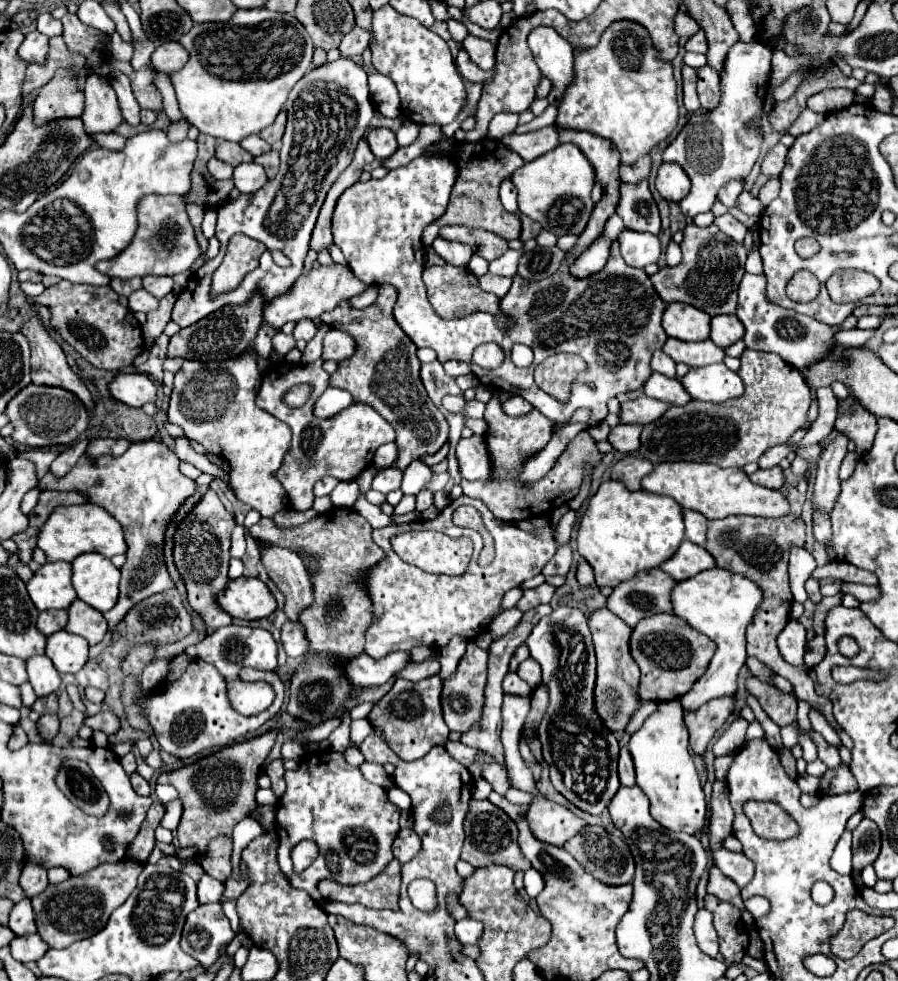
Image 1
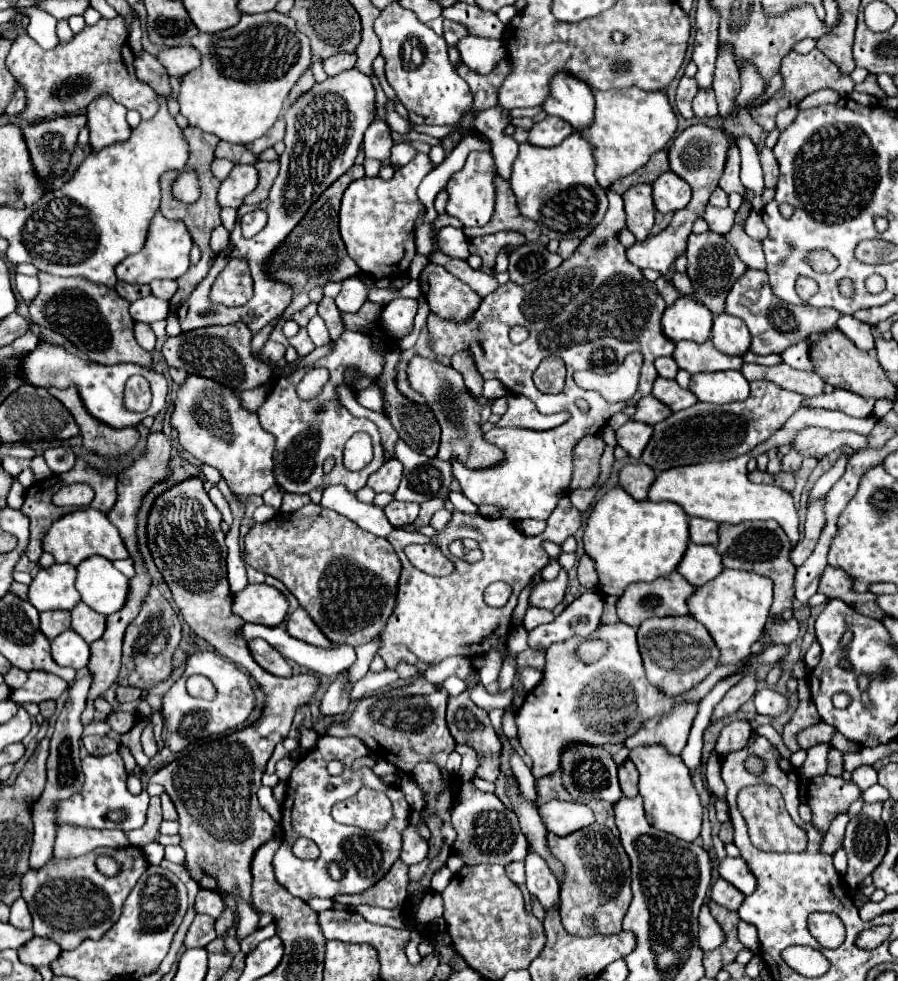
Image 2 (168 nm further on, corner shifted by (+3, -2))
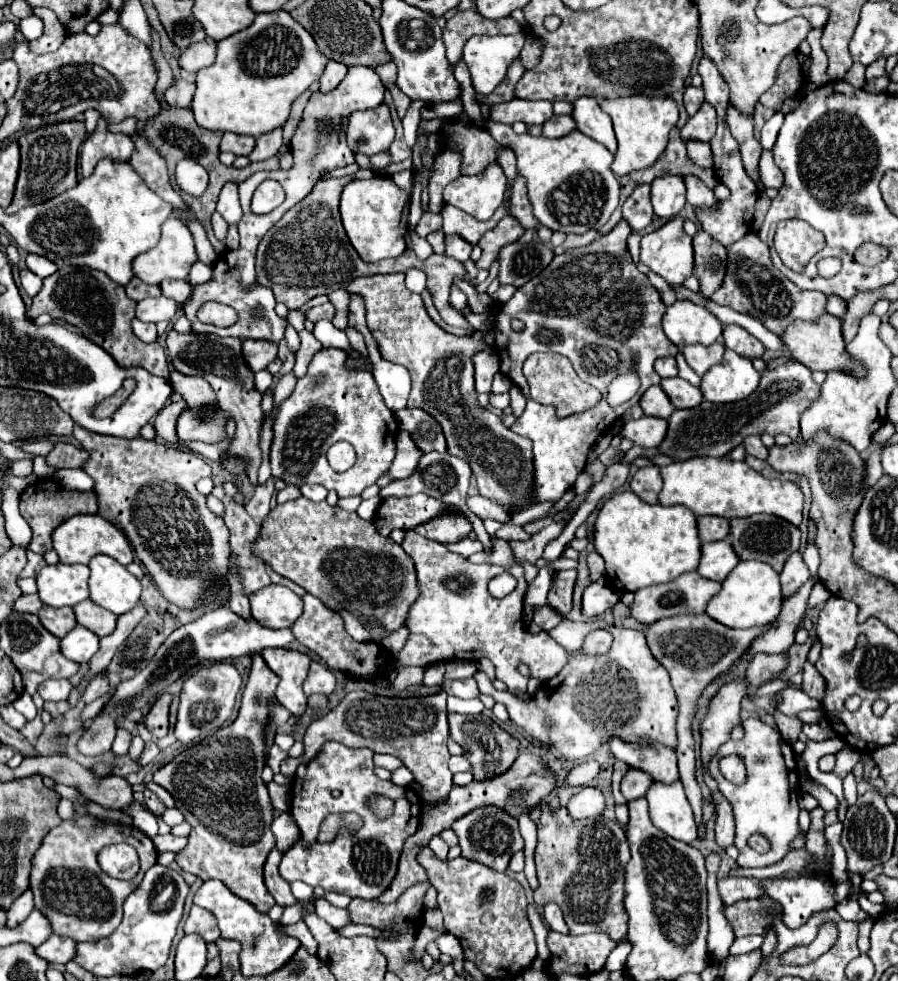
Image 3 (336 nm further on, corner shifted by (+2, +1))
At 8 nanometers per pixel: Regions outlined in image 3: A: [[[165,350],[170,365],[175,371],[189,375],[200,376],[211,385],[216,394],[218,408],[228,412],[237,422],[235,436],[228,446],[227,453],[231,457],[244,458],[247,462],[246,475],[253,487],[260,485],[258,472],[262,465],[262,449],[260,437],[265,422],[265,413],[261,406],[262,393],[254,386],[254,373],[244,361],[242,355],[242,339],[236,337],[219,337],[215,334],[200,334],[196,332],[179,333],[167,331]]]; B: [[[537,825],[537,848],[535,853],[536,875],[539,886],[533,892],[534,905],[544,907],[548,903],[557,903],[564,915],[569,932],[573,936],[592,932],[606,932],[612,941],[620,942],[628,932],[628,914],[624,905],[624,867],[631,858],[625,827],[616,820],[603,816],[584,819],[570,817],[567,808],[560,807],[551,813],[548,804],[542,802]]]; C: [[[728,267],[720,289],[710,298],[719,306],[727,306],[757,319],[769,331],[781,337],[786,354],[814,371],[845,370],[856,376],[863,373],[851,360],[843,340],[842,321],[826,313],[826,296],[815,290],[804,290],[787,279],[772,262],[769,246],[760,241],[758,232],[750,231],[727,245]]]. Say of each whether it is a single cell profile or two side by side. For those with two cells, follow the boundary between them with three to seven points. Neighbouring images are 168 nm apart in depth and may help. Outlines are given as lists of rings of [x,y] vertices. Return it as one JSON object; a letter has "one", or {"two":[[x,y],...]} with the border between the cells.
{"A":"one","B":"one","C":{"two":[[825,312],[815,320],[793,320],[779,335]]}}

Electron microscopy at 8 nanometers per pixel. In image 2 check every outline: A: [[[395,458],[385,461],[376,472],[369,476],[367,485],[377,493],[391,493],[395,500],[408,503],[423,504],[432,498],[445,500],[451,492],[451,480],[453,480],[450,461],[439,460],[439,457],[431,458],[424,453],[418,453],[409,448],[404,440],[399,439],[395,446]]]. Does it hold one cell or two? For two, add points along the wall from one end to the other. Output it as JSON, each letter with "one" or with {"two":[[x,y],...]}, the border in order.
{"A":{"two":[[395,457],[402,465],[402,474],[393,495]]}}

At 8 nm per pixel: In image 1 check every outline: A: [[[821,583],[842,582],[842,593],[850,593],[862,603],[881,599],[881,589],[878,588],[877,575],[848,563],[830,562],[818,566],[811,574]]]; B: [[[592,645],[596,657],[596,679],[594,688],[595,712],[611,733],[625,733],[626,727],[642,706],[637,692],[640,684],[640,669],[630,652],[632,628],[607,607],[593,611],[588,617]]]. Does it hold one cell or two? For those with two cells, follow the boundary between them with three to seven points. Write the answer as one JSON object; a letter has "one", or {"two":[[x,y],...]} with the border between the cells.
{"A":{"two":[[843,583],[860,582],[872,586],[877,585]]},"B":"one"}

